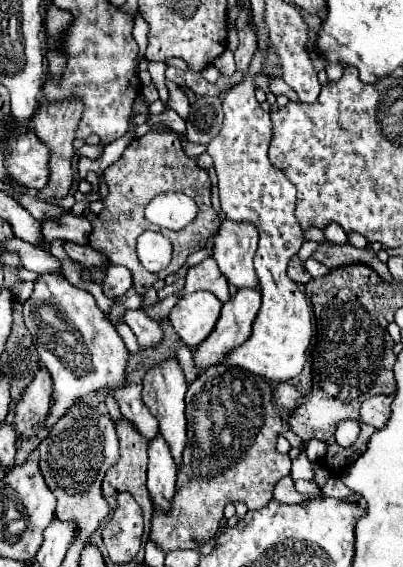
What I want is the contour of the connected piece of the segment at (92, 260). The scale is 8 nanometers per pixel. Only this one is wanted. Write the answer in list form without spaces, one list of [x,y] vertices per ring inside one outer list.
[[[65,243],[65,251],[67,255],[81,263],[83,267],[87,269],[93,269],[93,267],[99,267],[99,269],[105,269],[109,267],[109,259],[105,255],[101,255],[99,251],[95,251],[91,245],[77,245],[77,243]]]

